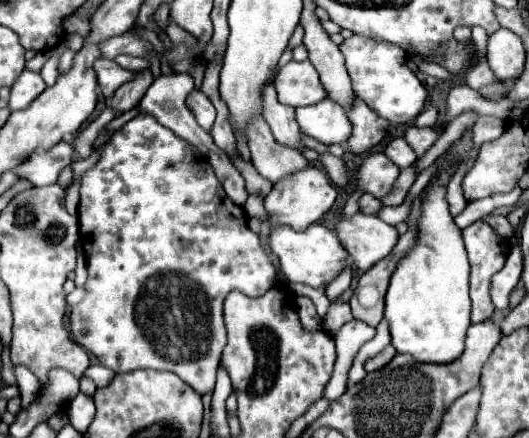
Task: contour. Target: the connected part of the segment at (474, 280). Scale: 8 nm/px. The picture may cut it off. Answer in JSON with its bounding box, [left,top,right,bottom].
[462,222,510,324]

